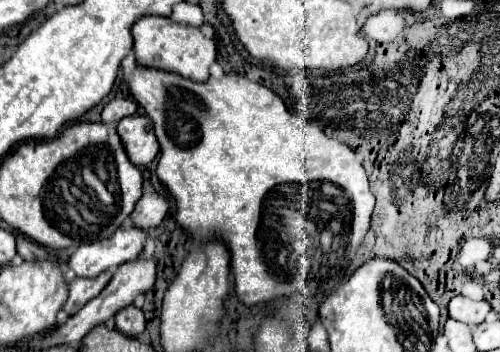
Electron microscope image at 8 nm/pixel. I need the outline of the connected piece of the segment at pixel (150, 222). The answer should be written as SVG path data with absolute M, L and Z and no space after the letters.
M154 190L144 192L140 202L136 202L136 208L134 208L132 216L130 216L132 224L136 224L138 228L146 228L146 230L154 228L164 220L168 208L170 208L170 204L162 194L154 192Z

